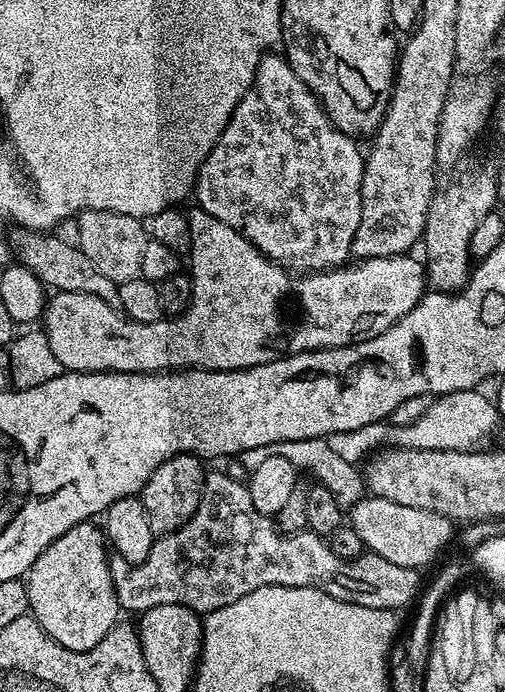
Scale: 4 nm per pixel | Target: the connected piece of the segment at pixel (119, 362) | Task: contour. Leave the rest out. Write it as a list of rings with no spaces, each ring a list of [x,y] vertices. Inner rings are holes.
[[[198,206],[187,213],[190,226],[190,257],[192,256],[192,272],[190,271],[190,299],[188,307],[175,318],[162,318],[158,322],[143,324],[128,319],[123,312],[108,304],[94,294],[78,294],[77,292],[56,292],[47,297],[42,317],[42,331],[50,342],[50,350],[54,350],[54,358],[58,358],[61,369],[69,372],[170,372],[182,368],[209,368],[211,372],[233,372],[239,368],[253,368],[271,360],[279,360],[281,356],[297,356],[299,352],[321,352],[324,348],[345,348],[351,344],[361,344],[394,326],[422,299],[426,291],[426,268],[415,260],[415,255],[376,256],[373,260],[362,260],[353,263],[353,268],[341,266],[335,270],[312,270],[307,274],[293,274],[289,269],[281,268],[273,260],[258,251],[247,238],[238,234],[226,222],[218,222],[214,214],[206,214]]]

